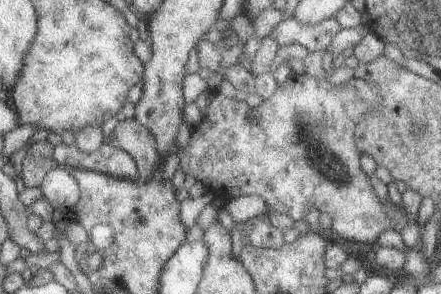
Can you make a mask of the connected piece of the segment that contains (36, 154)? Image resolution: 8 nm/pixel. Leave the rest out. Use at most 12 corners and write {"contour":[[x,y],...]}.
{"contour":[[46,140],[28,142],[21,163],[25,187],[38,187],[60,166]]}

